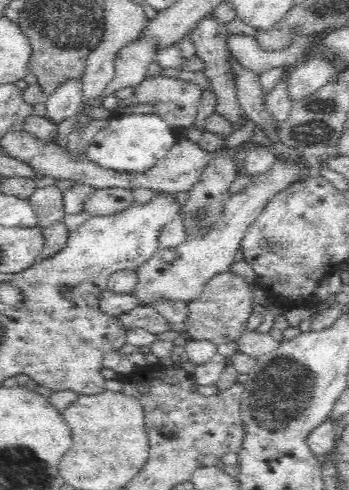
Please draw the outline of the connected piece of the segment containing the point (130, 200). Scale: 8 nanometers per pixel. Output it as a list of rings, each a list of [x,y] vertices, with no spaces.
[[[95,187],[83,203],[83,212],[93,217],[109,217],[122,214],[135,205],[132,190],[124,187]]]

